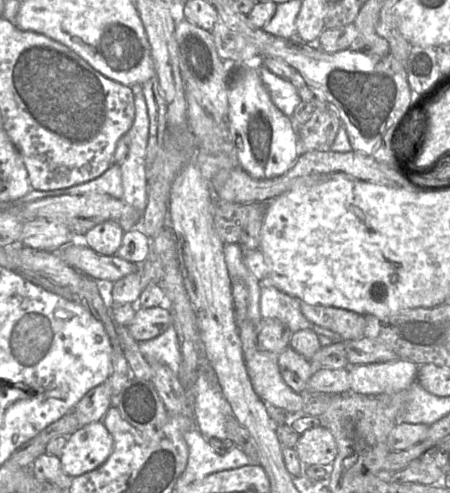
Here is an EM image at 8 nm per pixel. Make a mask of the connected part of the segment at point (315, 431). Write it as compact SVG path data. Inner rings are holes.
M319 426L299 434L294 447L301 465L332 465L337 456L337 445L332 433Z

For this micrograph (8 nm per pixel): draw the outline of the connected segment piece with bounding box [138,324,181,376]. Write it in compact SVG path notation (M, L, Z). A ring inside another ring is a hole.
M173 324L158 337L138 342L139 351L148 361L157 361L167 365L177 376L181 364L181 352L178 336Z

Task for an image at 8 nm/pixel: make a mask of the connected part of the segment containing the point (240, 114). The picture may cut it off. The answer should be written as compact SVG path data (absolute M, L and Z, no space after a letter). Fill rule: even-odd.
M258 68L235 71L230 81L228 102L228 125L243 170L254 179L271 179L290 170L299 157L297 135L290 118L272 102Z

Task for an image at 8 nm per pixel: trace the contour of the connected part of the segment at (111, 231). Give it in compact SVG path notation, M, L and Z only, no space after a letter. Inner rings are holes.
M106 220L88 230L82 239L88 247L98 254L115 255L119 249L124 230L114 220Z

